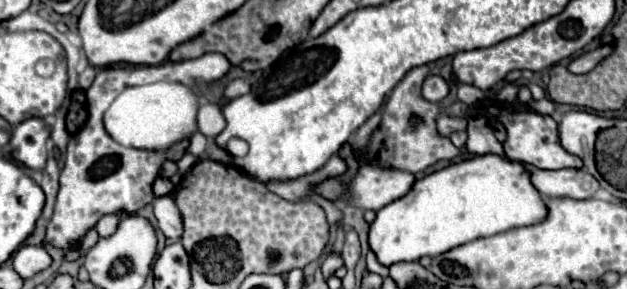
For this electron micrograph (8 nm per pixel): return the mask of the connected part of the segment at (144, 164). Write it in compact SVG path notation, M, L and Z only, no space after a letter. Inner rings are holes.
M204 54L200 58L182 60L182 62L170 62L158 66L134 66L134 68L102 68L96 74L94 84L88 88L88 120L84 128L70 140L66 162L60 172L60 192L54 206L54 216L48 222L44 244L52 248L74 248L90 228L96 226L96 222L106 214L120 214L128 212L134 214L146 204L152 202L152 182L158 176L160 164L164 158L178 160L188 140L168 148L168 152L144 152L136 148L124 148L122 144L116 144L108 136L102 124L104 112L110 108L114 98L126 88L126 86L138 86L138 84L150 84L158 80L172 80L182 84L196 84L196 82L212 82L222 78L230 68L230 62L222 54Z

